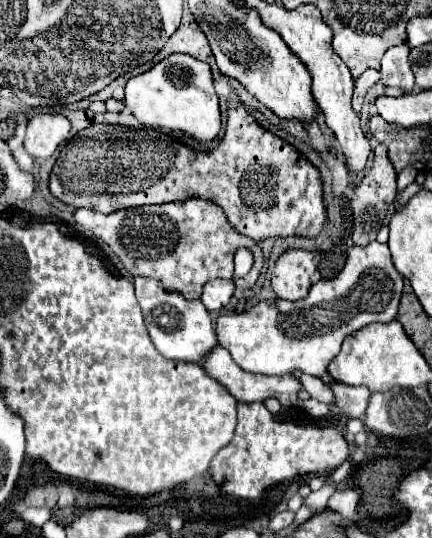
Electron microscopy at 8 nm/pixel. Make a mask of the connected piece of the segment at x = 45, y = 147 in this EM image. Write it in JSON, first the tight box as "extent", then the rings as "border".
{"extent":[24,115,70,159],"border":[[[34,115],[26,127],[24,147],[34,159],[48,159],[68,133],[70,121],[64,115]]]}

